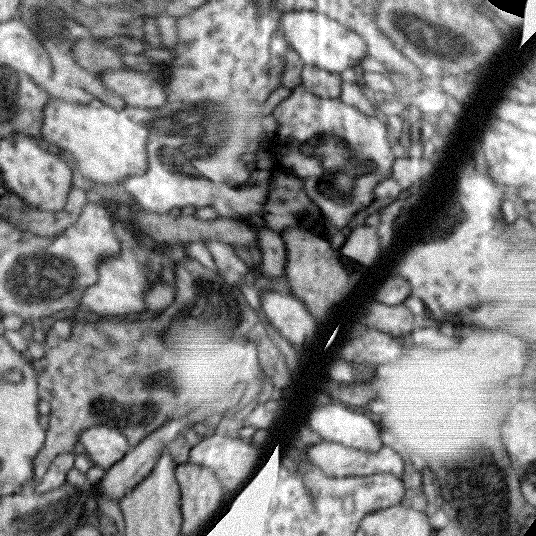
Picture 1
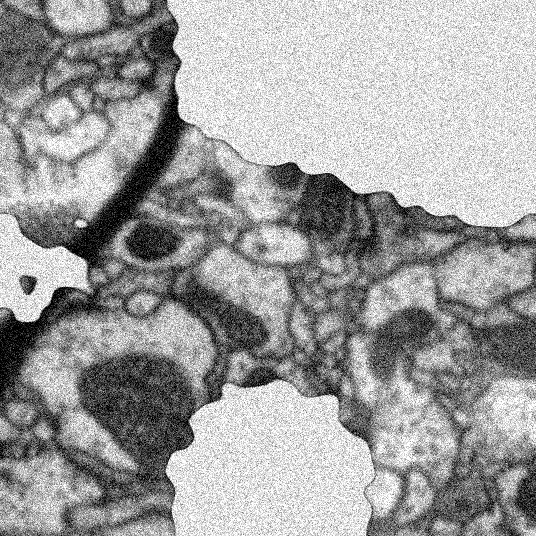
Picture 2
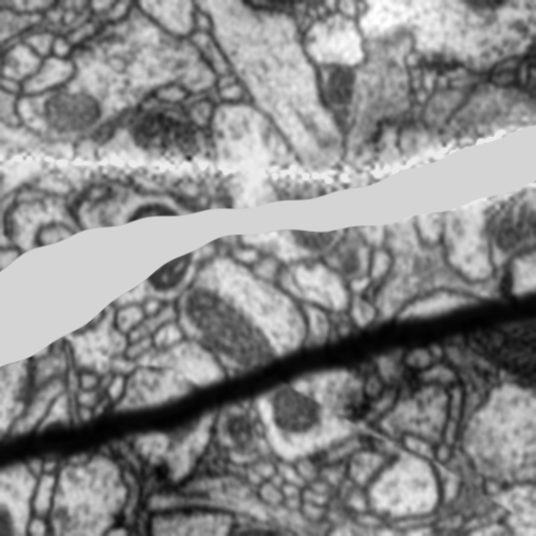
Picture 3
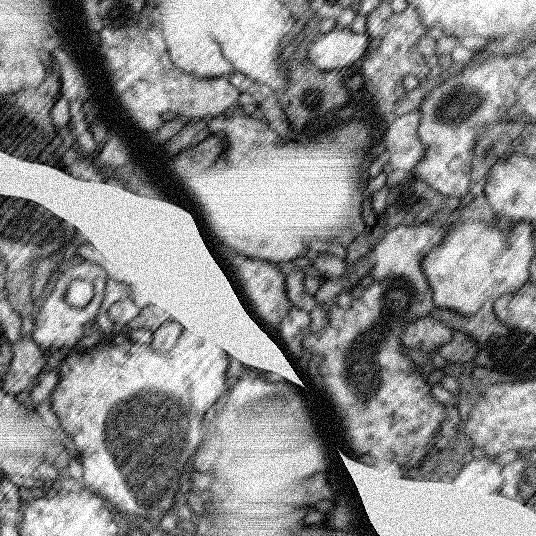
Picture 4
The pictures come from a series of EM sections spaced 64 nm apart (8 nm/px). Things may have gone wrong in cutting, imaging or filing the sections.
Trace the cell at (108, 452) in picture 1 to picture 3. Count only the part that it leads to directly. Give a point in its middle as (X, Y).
(332, 40)

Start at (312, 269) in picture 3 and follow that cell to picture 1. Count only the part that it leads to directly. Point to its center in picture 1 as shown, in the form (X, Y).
(294, 322)

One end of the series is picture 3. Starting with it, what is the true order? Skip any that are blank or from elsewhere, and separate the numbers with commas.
3, 2, 4, 1

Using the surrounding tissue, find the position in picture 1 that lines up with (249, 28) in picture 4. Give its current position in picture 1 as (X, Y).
(148, 506)

